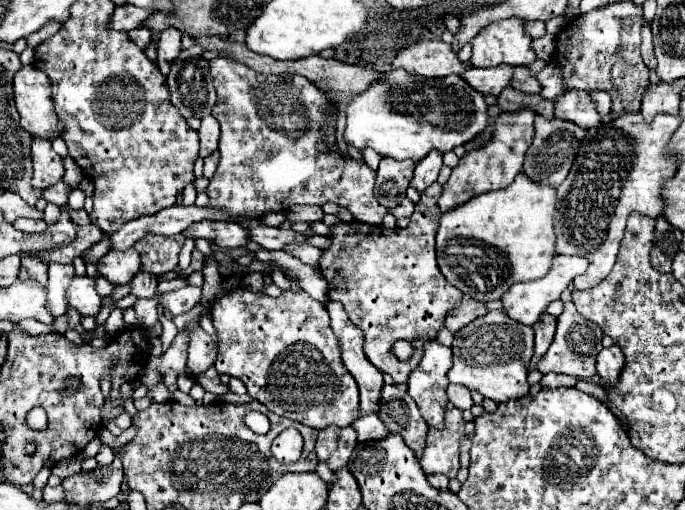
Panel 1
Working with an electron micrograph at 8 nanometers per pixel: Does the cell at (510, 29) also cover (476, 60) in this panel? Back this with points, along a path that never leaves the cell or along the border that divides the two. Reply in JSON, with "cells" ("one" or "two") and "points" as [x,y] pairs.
{"cells":"one","points":[[495,30]]}

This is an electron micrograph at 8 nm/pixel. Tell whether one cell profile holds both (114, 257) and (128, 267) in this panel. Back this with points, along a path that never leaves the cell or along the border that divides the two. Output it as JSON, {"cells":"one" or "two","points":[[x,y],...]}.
{"cells":"one","points":[[117,269]]}

